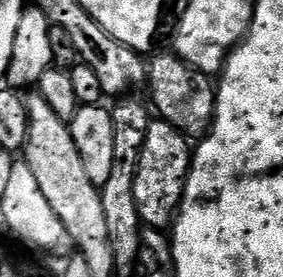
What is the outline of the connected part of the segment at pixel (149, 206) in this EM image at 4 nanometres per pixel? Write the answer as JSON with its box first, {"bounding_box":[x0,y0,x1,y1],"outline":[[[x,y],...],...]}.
{"bounding_box":[134,119,192,230],"outline":[[[151,119],[144,146],[140,150],[140,162],[134,183],[136,210],[145,227],[166,230],[173,225],[184,198],[191,159],[192,144],[188,137],[176,130],[176,126],[172,126],[167,120]]]}

